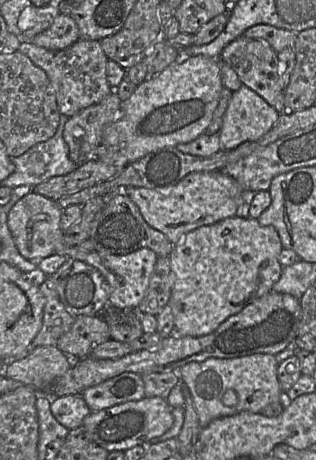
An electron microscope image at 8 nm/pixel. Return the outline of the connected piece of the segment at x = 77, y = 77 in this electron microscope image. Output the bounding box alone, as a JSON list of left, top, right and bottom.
[18,39,115,118]

